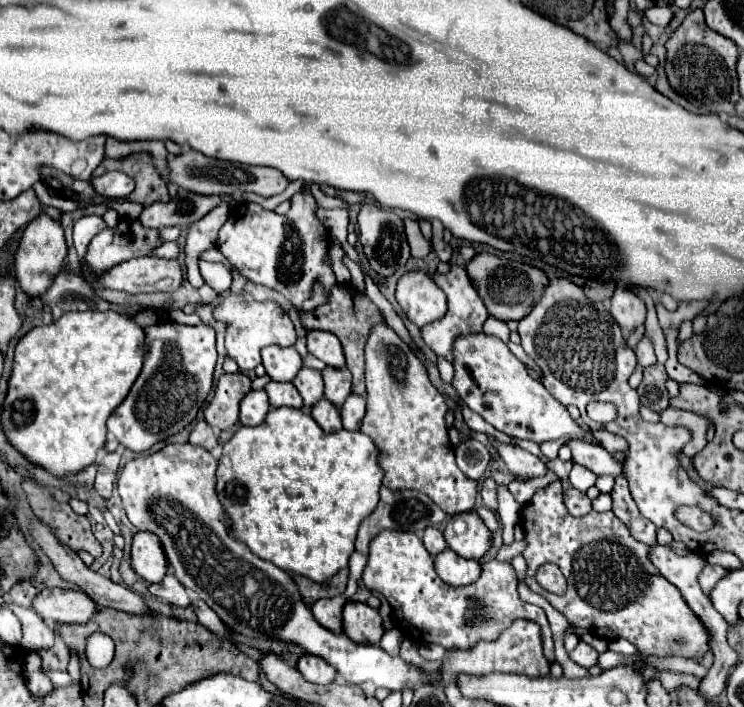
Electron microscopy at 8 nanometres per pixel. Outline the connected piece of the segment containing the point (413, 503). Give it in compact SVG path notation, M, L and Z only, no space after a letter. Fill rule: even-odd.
M386 486L380 488L380 502L376 506L376 510L366 518L366 522L362 522L360 530L358 530L358 538L356 538L356 552L360 554L368 554L368 544L370 540L380 534L382 530L402 530L402 532L414 532L422 538L424 528L438 524L446 518L446 514L442 514L442 510L426 496L426 494L418 494L414 490L400 490L400 492L392 492Z

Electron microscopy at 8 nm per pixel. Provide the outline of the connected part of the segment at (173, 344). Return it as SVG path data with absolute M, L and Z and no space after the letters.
M156 324L146 328L146 360L124 402L110 414L108 432L132 452L150 450L156 442L182 432L204 406L216 366L216 336L206 324Z

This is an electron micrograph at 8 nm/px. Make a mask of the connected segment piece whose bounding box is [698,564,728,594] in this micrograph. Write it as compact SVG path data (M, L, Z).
M706 564L704 570L702 570L702 574L698 574L698 582L700 582L704 594L710 594L710 590L716 586L716 582L718 582L722 576L726 576L726 572L728 572L728 570L722 568L722 566Z

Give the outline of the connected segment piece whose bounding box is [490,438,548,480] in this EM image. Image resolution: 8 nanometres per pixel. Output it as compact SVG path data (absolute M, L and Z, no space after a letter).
M490 438L490 442L498 448L498 454L502 456L502 460L506 462L508 470L516 476L516 478L524 478L524 480L532 480L532 478L538 478L538 476L544 476L548 470L546 470L546 464L532 456L530 452L518 448L518 446L508 446L508 444L500 444L496 442L494 438Z

